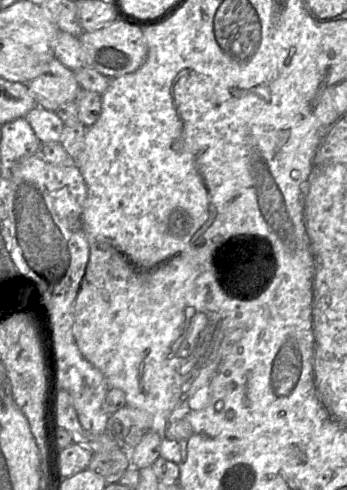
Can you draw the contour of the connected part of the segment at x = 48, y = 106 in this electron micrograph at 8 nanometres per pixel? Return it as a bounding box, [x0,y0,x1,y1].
[26,58,81,112]

